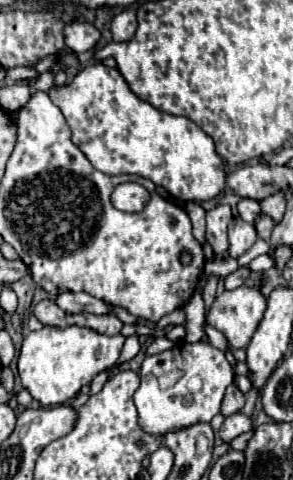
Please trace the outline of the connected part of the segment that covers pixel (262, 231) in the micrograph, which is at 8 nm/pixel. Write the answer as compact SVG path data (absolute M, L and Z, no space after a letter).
M259 214L259 218L257 218L257 222L255 222L255 228L257 228L257 236L261 238L261 240L269 240L271 238L271 230L273 230L273 226L275 226L275 220L271 218L271 216L267 216L267 214Z

